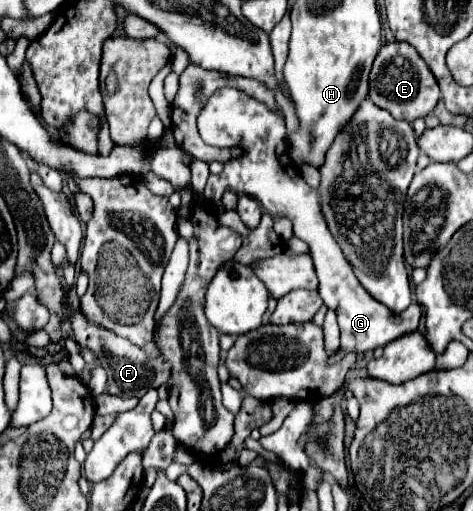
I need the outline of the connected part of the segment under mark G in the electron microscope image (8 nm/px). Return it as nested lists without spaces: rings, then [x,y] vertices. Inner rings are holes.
[[[222,87],[212,97],[208,97],[206,105],[198,113],[198,131],[206,143],[218,147],[234,147],[234,145],[244,147],[244,155],[240,159],[228,161],[220,175],[208,177],[204,197],[208,197],[208,201],[220,201],[224,191],[248,195],[256,199],[266,213],[274,217],[288,217],[294,223],[294,235],[310,245],[314,269],[320,279],[318,293],[322,301],[330,309],[336,309],[338,313],[342,343],[334,359],[340,359],[350,351],[356,353],[374,351],[376,347],[384,347],[390,341],[418,329],[420,305],[412,303],[406,311],[396,315],[380,301],[372,299],[372,295],[364,291],[364,287],[356,279],[350,263],[344,259],[338,243],[328,231],[328,225],[320,211],[318,189],[310,187],[300,177],[300,173],[292,173],[290,177],[290,173],[286,173],[284,167],[280,165],[278,151],[286,151],[286,127],[282,115],[270,113],[262,103],[256,103],[256,99],[246,97],[240,89]]]

